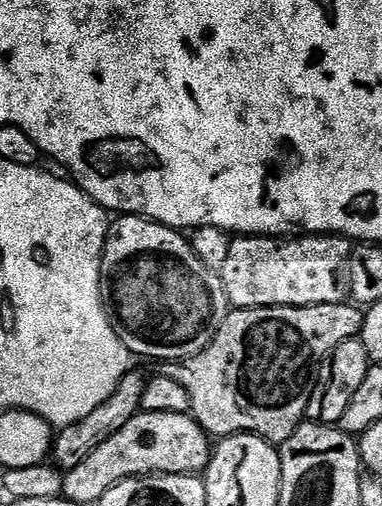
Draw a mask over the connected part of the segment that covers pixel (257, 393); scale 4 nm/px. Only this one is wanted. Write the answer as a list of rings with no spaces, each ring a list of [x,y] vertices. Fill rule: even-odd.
[[[346,300],[319,306],[231,309],[214,339],[199,354],[163,361],[160,374],[168,380],[176,380],[176,384],[188,392],[190,414],[207,435],[214,437],[215,434],[215,439],[221,440],[233,434],[255,434],[271,444],[281,444],[306,418],[312,379],[319,365],[341,342],[361,335],[363,317],[363,311]]]

